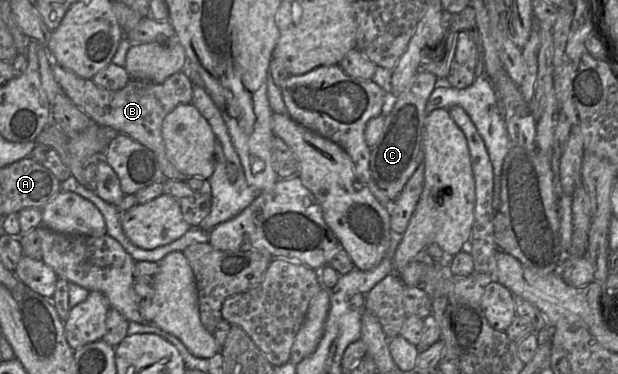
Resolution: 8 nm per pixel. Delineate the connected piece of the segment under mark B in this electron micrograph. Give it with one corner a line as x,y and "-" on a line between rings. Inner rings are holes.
54,61
51,71
71,102
93,122
108,128
113,133
123,133
150,149
154,153
165,179
186,180
187,177
167,159
161,132
164,118
176,106
189,104
192,101
193,84
186,73
177,72
160,84
131,79
119,90
108,90
97,86
92,79
76,76

